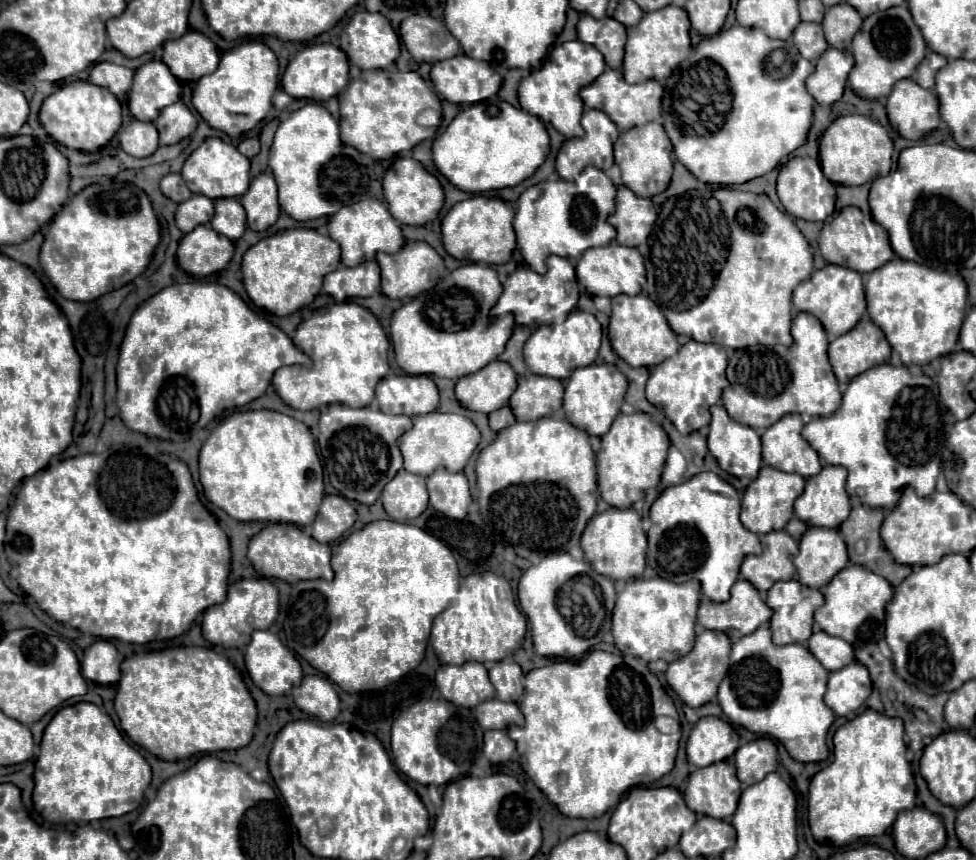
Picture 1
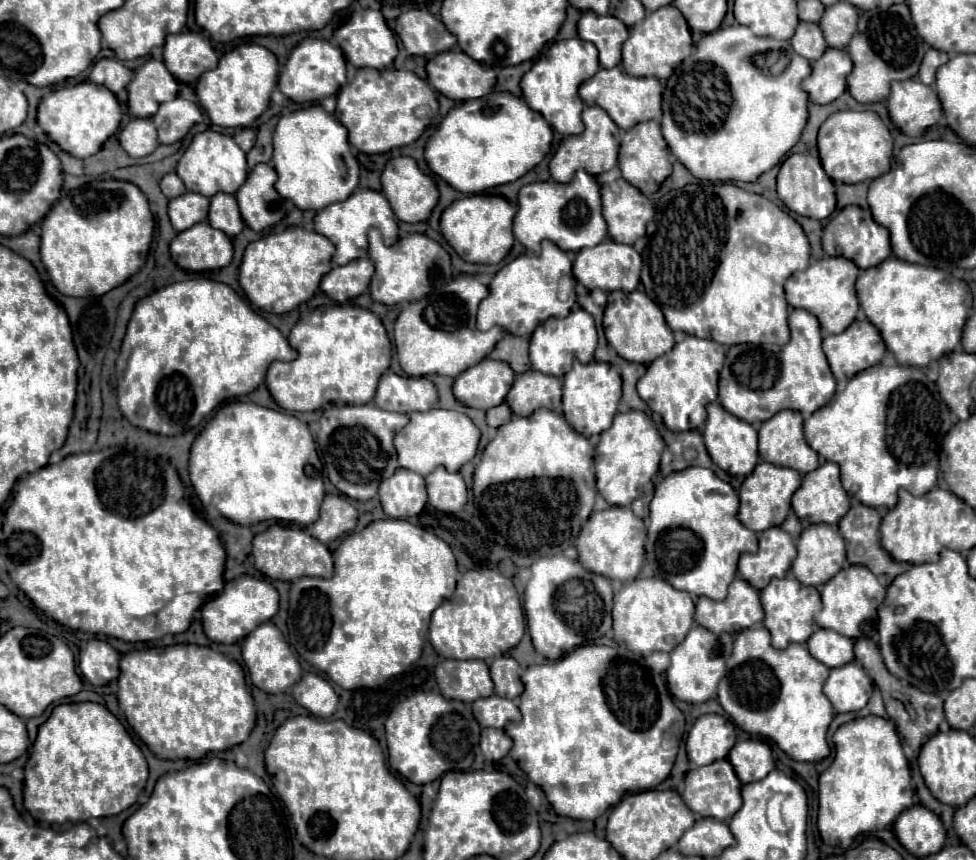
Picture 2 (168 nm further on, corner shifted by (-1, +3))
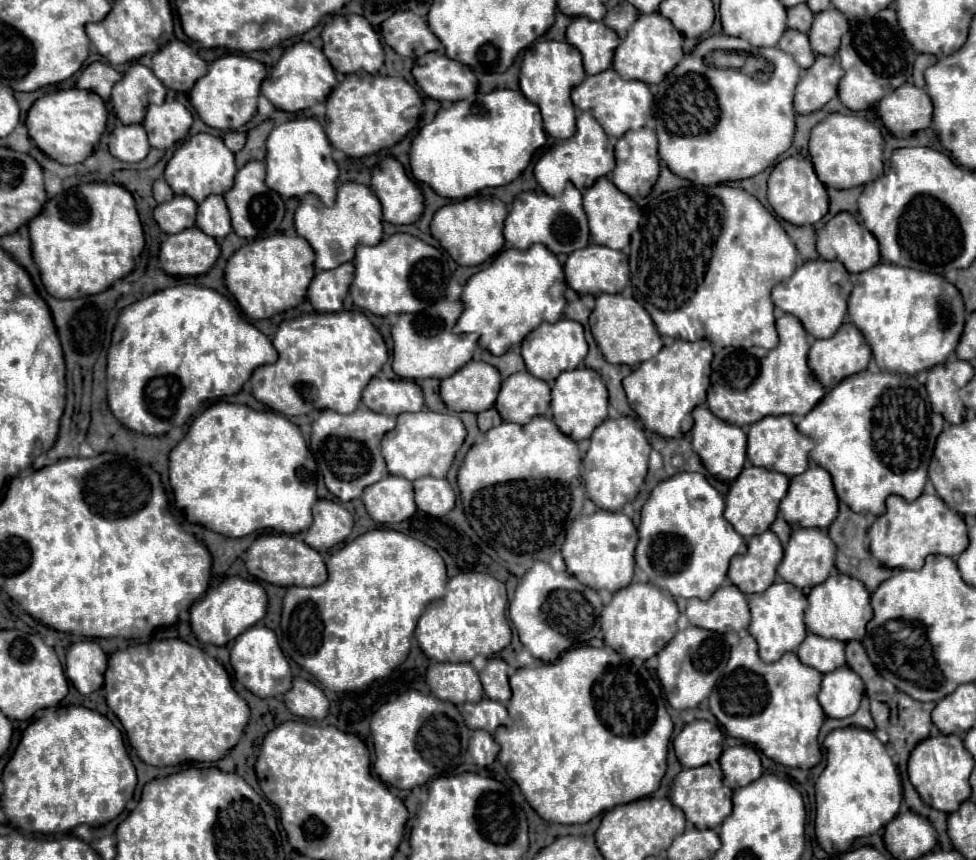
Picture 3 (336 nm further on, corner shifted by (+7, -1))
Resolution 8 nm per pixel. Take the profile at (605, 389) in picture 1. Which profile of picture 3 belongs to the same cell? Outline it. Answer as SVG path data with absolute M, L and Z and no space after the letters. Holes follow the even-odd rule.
M578 367L574 371L560 373L560 377L554 381L550 407L554 413L554 423L562 429L562 433L572 437L574 441L582 441L588 439L592 431L608 417L608 391L594 369Z

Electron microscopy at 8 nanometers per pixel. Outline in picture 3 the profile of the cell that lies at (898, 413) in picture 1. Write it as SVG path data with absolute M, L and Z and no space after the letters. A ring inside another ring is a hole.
M862 371L842 379L834 389L830 389L830 393L826 393L822 401L806 417L802 417L798 431L814 441L810 459L832 475L838 499L856 513L882 515L886 511L888 495L900 495L908 501L914 501L922 495L928 463L932 459L934 443L942 431L942 425L942 415L932 411L926 387L920 385L916 377L888 371Z

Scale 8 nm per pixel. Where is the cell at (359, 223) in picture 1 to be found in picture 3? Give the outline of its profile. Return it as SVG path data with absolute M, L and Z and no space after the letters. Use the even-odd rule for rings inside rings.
M342 183L338 185L338 197L334 207L322 205L318 195L308 193L300 199L300 205L294 213L294 227L300 237L304 237L314 253L316 269L334 269L346 261L354 259L356 245L378 245L382 239L382 207L374 191L360 183Z

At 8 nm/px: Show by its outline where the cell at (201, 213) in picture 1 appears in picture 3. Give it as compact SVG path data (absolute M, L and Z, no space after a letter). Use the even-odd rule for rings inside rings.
M180 195L154 209L154 219L164 233L180 233L182 229L194 227L196 221L196 201Z

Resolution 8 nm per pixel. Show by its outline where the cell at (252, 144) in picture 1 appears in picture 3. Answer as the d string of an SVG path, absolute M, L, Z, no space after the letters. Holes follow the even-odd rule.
M228 131L224 135L224 143L232 153L238 153L246 143L246 133L244 131Z

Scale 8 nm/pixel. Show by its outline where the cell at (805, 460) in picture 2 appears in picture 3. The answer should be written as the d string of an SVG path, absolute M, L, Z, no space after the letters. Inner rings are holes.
M770 415L770 417L756 421L748 429L748 451L746 451L748 461L756 467L784 473L786 477L800 475L808 469L808 453L812 447L814 447L814 441L810 441L810 437L798 433L790 415L782 415L782 417Z

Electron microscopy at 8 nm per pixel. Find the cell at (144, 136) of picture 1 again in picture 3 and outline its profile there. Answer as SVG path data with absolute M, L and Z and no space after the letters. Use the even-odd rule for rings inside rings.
M116 125L116 129L110 133L108 147L114 157L126 163L138 163L150 151L150 143L142 125Z

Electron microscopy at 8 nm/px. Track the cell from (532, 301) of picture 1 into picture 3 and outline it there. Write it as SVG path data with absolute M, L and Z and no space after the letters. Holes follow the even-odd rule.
M532 245L530 249L526 251L520 251L520 249L506 249L502 253L498 253L494 257L494 261L474 273L464 289L462 289L462 295L460 295L460 301L462 301L462 317L458 317L458 325L454 325L454 333L480 333L480 339L478 343L494 353L494 355L502 355L506 351L510 351L514 345L520 345L522 339L532 331L536 329L542 321L548 321L548 323L556 323L563 315L563 311L566 305L566 300L563 296L563 288L566 285L564 271L562 271L562 265L558 263L556 255L550 253L546 249L546 245Z

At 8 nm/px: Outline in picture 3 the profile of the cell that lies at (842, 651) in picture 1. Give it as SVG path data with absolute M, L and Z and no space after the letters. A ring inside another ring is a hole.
M808 633L802 645L798 647L798 659L804 665L818 669L820 673L830 673L842 665L846 665L844 643L838 639L826 639L814 633Z

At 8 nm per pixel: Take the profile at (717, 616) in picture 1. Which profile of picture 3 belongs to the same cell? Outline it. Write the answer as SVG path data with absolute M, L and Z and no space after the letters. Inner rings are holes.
M724 585L716 589L708 601L690 599L686 615L690 619L690 625L698 625L716 633L740 631L750 623L746 595L736 585Z

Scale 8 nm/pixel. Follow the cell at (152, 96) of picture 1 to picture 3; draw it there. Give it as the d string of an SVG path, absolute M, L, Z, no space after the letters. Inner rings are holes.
M132 63L124 77L114 85L112 91L112 105L116 117L124 125L142 123L146 115L146 107L150 103L162 103L166 97L166 87L162 81L152 73L150 67L140 63Z

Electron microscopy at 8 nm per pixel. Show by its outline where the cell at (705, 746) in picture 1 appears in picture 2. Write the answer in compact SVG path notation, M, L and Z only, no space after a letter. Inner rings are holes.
M702 715L696 719L694 727L690 729L690 733L686 737L688 759L694 761L696 765L710 765L710 761L718 761L718 759L728 757L734 743L736 743L736 729L728 717L724 717L724 715Z

